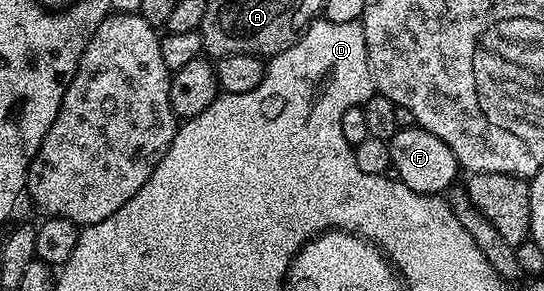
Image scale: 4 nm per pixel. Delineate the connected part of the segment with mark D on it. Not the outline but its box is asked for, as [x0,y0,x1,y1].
[272,17,375,109]

